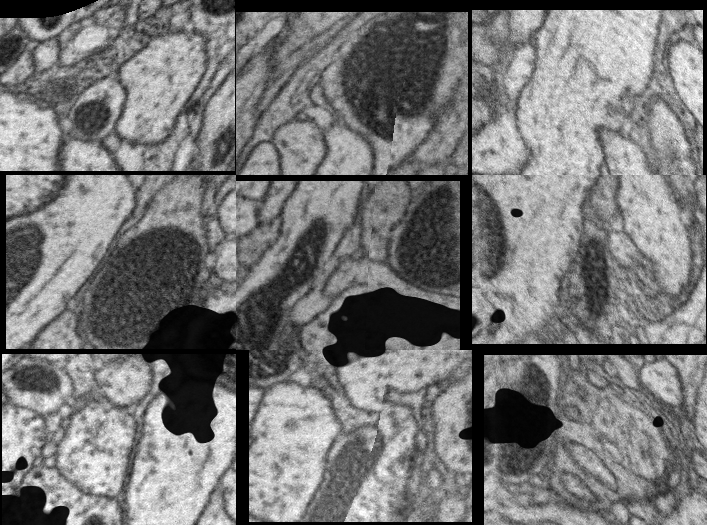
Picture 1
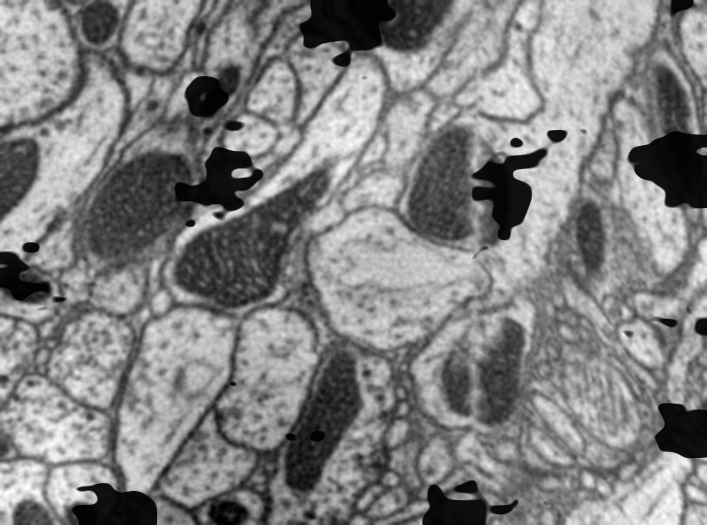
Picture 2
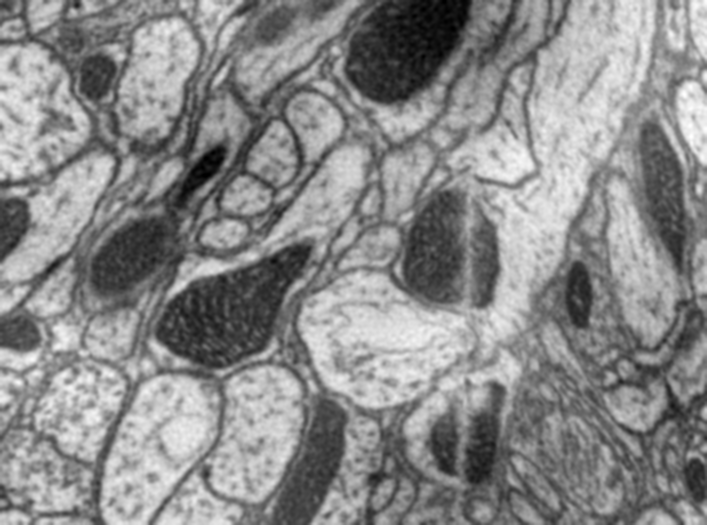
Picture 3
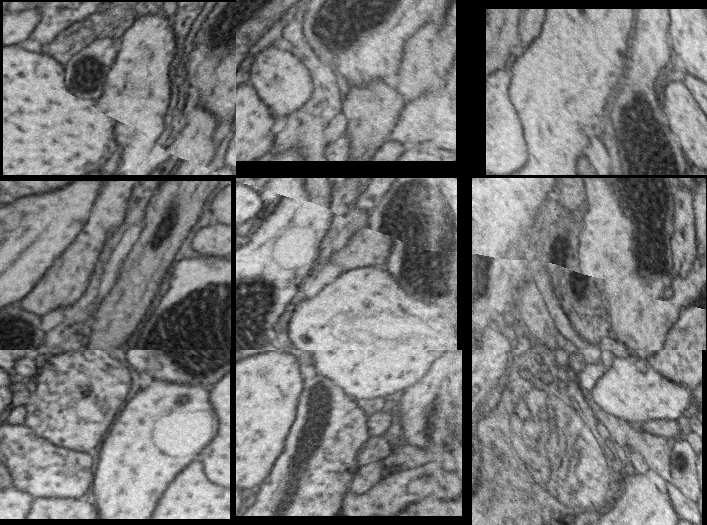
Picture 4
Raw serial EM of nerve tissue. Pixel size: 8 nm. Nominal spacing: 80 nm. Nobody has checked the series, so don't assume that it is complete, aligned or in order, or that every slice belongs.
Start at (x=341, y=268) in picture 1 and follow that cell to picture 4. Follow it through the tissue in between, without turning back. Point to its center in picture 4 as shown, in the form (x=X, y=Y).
(x=372, y=244)

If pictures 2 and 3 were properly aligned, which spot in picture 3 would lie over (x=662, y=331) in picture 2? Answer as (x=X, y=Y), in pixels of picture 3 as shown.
(x=650, y=400)

